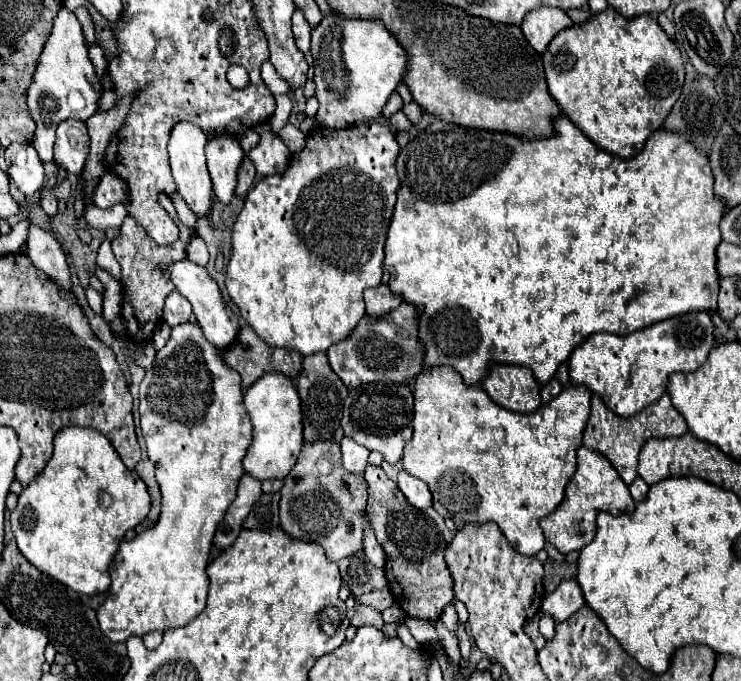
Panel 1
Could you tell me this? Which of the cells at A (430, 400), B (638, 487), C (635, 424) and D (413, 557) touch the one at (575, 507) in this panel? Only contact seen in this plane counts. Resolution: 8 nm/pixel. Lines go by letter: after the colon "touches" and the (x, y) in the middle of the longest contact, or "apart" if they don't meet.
A: touches (563, 494)
B: touches (631, 495)
C: touches (609, 461)
D: apart

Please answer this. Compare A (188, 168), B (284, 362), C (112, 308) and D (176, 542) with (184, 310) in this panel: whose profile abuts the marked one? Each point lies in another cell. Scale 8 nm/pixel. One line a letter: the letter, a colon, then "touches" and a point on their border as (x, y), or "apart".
A: apart
B: apart
C: apart
D: touches (179, 323)

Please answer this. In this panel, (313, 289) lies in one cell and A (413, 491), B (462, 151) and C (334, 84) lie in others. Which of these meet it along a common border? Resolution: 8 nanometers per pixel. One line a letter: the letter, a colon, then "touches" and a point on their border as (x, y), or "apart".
A: apart
B: touches (397, 177)
C: touches (347, 126)

